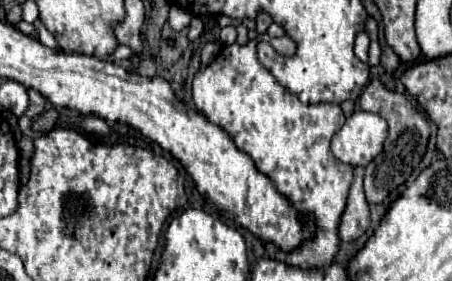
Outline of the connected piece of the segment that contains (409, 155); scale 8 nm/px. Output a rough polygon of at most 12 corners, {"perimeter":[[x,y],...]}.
{"perimeter":[[372,80],[360,108],[388,122],[384,150],[366,166],[368,204],[418,168],[430,120],[404,94]]}

